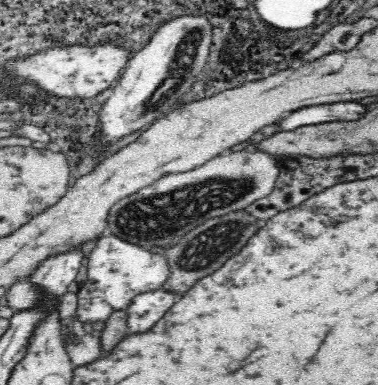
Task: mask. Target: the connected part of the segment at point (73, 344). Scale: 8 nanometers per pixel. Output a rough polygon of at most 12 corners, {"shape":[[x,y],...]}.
{"shape":[[70,328],[62,340],[73,365],[103,355],[98,333],[76,335]]}

